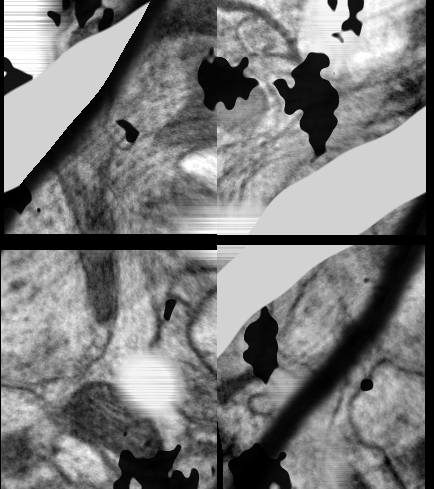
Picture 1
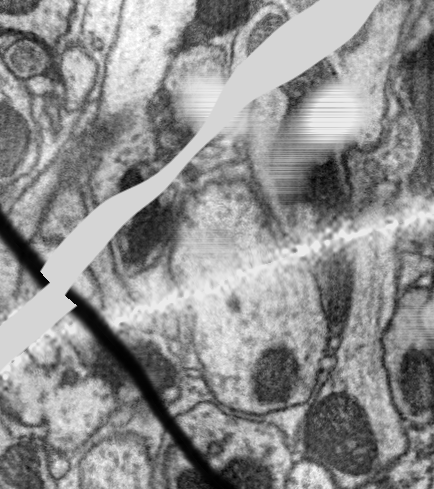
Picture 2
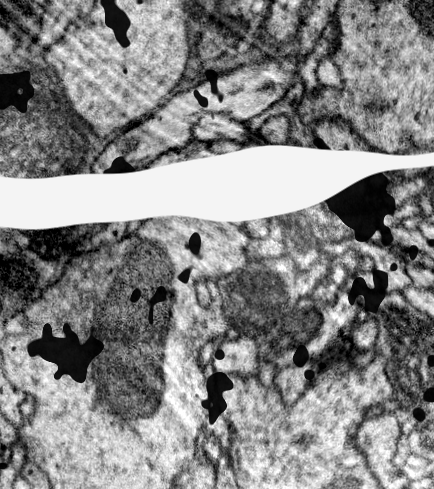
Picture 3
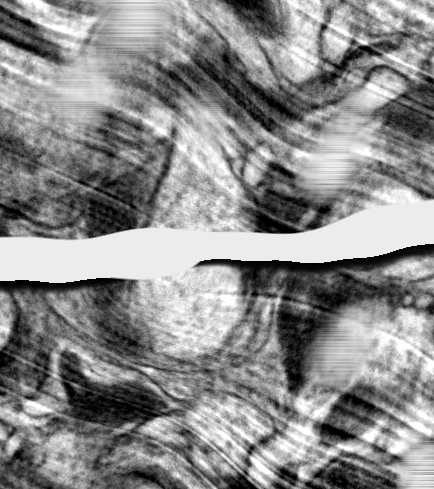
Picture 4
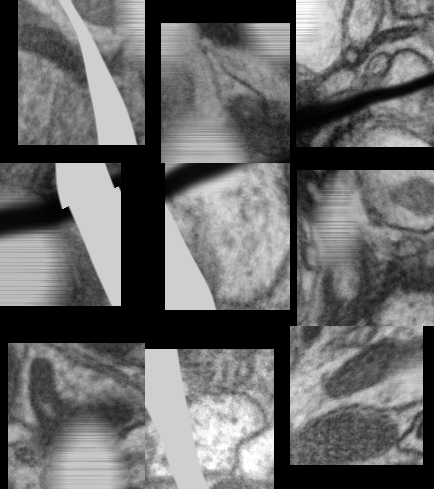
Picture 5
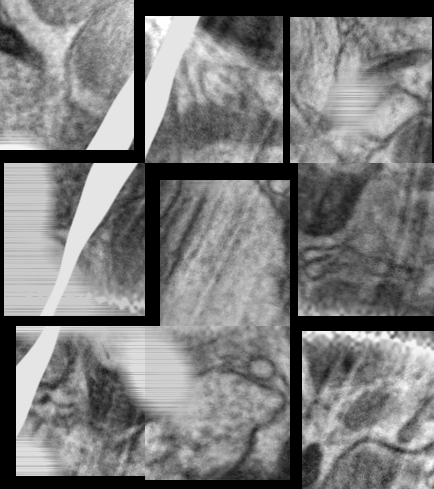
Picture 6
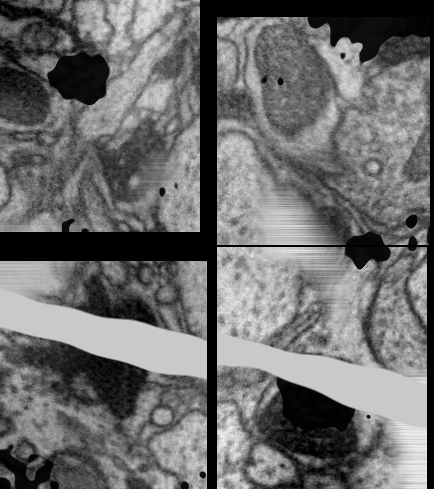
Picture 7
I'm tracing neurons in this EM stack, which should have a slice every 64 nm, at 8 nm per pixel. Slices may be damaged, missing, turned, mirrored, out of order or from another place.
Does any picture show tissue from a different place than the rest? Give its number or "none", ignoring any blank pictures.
3

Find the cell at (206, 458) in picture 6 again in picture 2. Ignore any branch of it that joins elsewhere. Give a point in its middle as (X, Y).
(243, 464)

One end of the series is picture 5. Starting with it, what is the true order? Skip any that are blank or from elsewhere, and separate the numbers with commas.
5, 4, 6, 7, 1, 2

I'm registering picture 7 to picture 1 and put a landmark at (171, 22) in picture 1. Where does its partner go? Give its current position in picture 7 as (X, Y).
(396, 46)

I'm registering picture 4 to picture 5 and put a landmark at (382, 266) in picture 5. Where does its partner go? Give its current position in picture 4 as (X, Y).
(340, 277)

